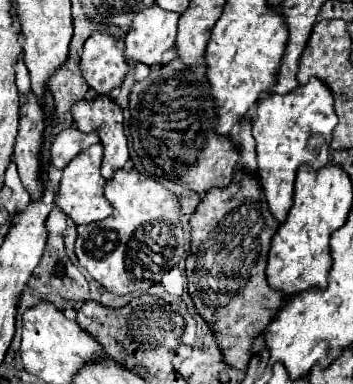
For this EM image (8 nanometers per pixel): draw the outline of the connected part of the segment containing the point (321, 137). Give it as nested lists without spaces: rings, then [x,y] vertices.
[[[311,78],[289,94],[269,94],[257,102],[257,116],[253,120],[253,138],[257,142],[257,174],[263,186],[269,210],[283,222],[293,204],[295,174],[301,164],[311,164],[315,170],[329,162],[331,132],[337,124],[333,110],[333,92],[319,80]]]

